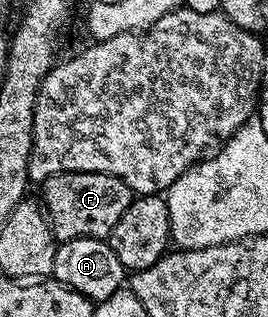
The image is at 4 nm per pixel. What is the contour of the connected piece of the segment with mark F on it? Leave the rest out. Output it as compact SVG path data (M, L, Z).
M64 172L48 176L40 185L40 203L49 217L49 228L54 241L75 238L108 237L109 232L119 222L123 210L135 199L135 194L121 181L121 177L98 172Z

